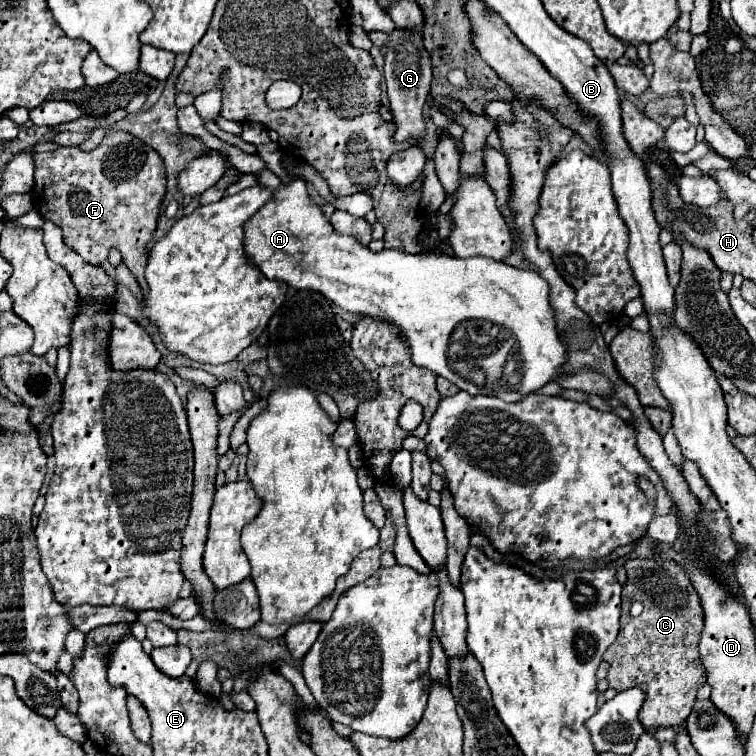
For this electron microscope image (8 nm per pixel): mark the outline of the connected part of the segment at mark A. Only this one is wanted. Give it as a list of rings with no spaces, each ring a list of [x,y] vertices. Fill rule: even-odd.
[[[296,176],[288,186],[280,186],[280,190],[274,192],[274,198],[268,204],[264,204],[264,208],[260,208],[260,212],[256,212],[256,216],[252,216],[252,220],[248,220],[248,224],[244,224],[244,248],[248,248],[248,258],[252,260],[252,264],[256,264],[264,272],[264,276],[268,276],[270,280],[282,280],[298,290],[318,292],[326,300],[334,302],[336,306],[340,306],[342,310],[346,310],[354,316],[370,316],[370,318],[382,320],[386,324],[398,326],[400,340],[410,348],[414,364],[450,380],[460,390],[466,390],[472,396],[488,394],[488,396],[504,398],[506,402],[516,402],[518,398],[522,398],[530,392],[536,392],[540,386],[550,382],[560,372],[560,364],[564,362],[564,346],[560,344],[560,338],[556,336],[556,324],[552,320],[552,308],[548,304],[548,284],[542,280],[542,276],[538,272],[520,270],[506,262],[496,262],[492,258],[458,258],[458,256],[448,256],[442,252],[408,254],[408,252],[400,252],[400,250],[382,250],[376,254],[370,248],[356,242],[356,238],[334,232],[334,228],[324,218],[320,208],[310,200],[308,190],[306,190],[306,180],[302,176]]]

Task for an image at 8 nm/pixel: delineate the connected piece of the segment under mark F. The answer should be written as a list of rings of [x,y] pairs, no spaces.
[[[110,128],[102,140],[102,144],[90,152],[82,152],[76,146],[62,146],[54,152],[42,152],[34,154],[36,172],[34,172],[34,208],[54,224],[62,228],[64,244],[78,252],[88,264],[100,266],[112,248],[120,250],[124,264],[130,268],[130,272],[136,276],[144,296],[148,294],[148,282],[144,278],[144,268],[148,262],[148,244],[152,242],[152,236],[156,232],[158,216],[160,216],[160,204],[166,192],[166,170],[164,162],[150,146],[146,146],[142,140]]]

